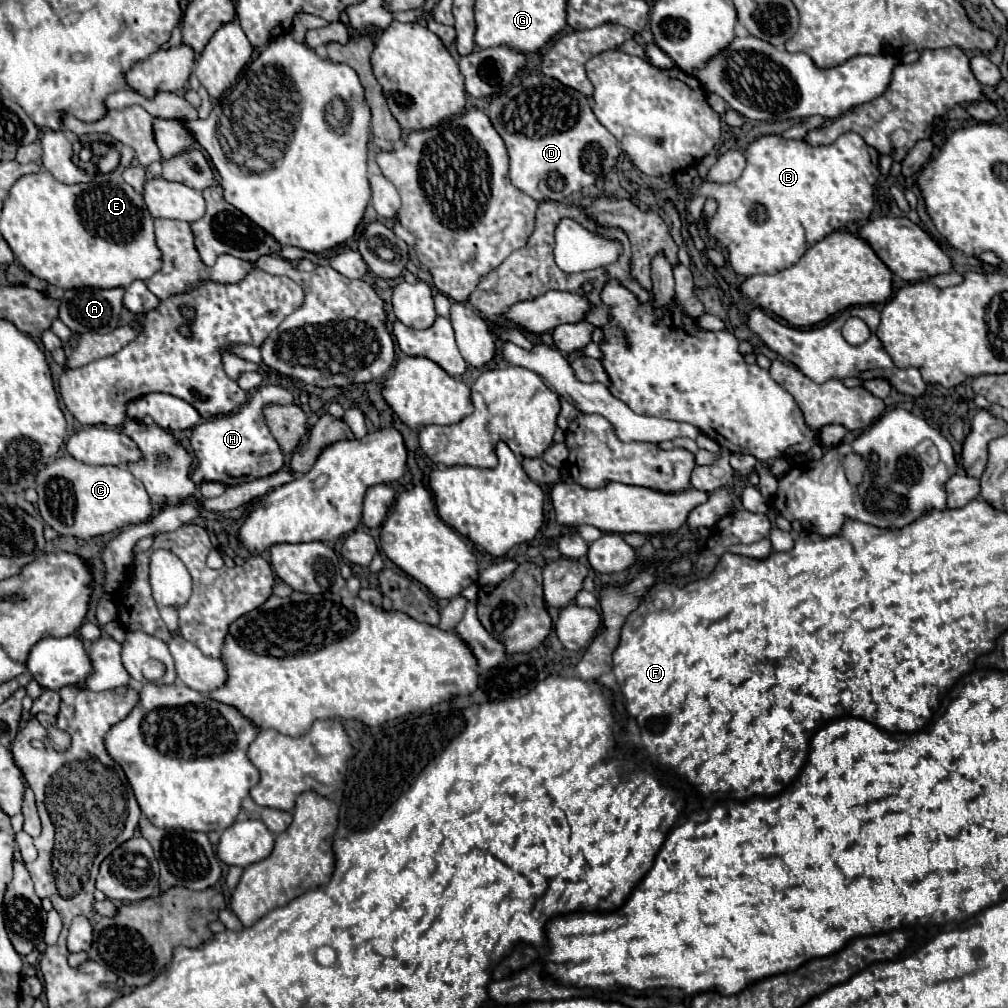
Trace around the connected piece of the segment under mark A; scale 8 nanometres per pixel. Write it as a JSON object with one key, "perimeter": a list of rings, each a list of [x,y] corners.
{"perimeter":[[[70,289],[60,301],[60,321],[74,333],[110,333],[118,327],[124,289]]]}

